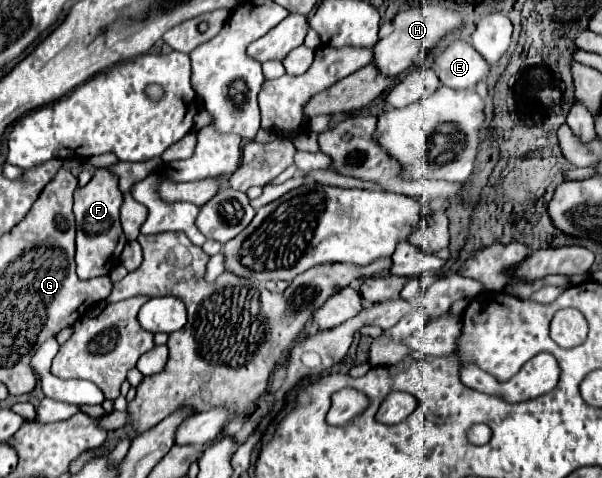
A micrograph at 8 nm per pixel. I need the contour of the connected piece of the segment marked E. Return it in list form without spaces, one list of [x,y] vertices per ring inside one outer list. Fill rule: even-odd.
[[[454,40],[440,56],[436,56],[438,78],[444,86],[454,90],[474,90],[478,82],[490,74],[490,64],[474,52],[464,40]]]

